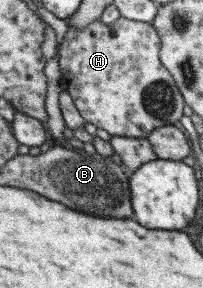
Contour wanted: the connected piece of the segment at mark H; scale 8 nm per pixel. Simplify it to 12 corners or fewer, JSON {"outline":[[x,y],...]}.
{"outline":[[151,23],[69,26],[61,87],[83,120],[145,139],[183,116]]}

